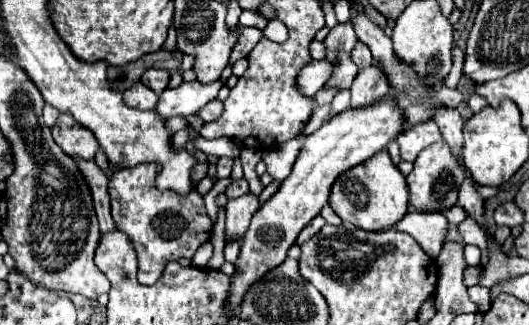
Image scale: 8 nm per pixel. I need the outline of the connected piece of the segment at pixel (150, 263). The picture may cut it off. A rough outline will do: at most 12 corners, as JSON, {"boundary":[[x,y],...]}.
{"boundary":[[160,165],[110,177],[112,217],[154,285],[168,261],[192,259],[212,235],[192,169],[192,191],[156,189]]}

